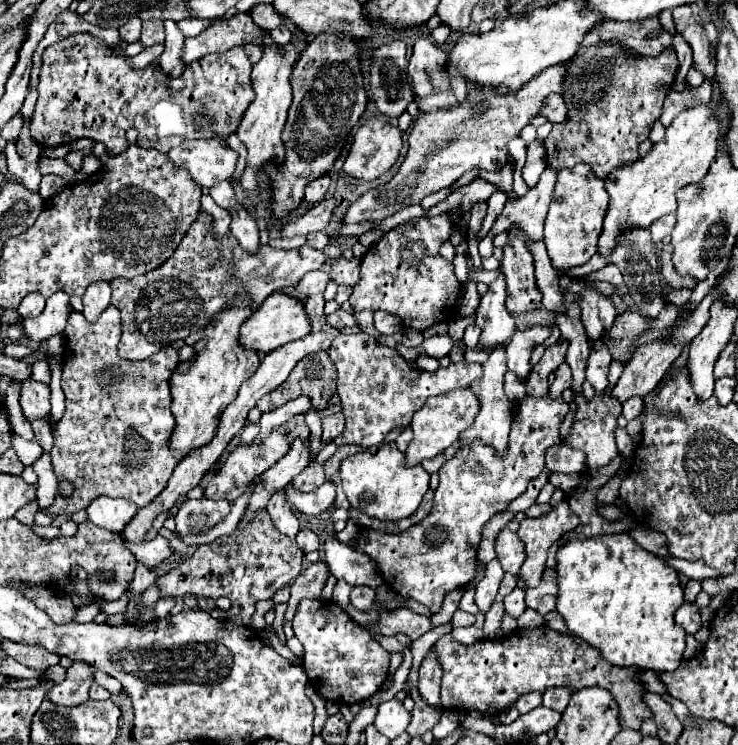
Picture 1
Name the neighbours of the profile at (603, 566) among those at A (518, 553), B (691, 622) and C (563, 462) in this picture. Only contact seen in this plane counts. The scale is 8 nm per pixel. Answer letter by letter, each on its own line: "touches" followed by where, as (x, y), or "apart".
A: apart
B: touches (676, 622)
C: apart

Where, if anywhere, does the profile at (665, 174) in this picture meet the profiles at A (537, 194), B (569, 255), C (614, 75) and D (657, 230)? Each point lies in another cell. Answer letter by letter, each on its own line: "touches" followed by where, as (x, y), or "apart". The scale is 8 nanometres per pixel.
A: apart
B: touches (604, 214)
C: touches (619, 167)
D: touches (661, 217)

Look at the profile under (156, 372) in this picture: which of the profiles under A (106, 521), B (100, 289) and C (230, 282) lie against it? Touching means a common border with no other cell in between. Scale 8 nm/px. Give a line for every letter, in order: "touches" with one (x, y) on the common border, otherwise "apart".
A: touches (116, 497)
B: touches (97, 317)
C: touches (120, 338)

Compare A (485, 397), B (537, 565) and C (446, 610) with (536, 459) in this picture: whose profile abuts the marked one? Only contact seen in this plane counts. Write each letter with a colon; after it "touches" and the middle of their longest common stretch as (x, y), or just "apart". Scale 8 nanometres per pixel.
A: touches (492, 446)
B: apart
C: touches (444, 598)

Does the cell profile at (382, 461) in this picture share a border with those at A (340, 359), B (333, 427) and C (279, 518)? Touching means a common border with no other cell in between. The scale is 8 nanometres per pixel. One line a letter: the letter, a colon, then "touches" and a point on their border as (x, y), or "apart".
A: touches (373, 447)
B: apart
C: apart

